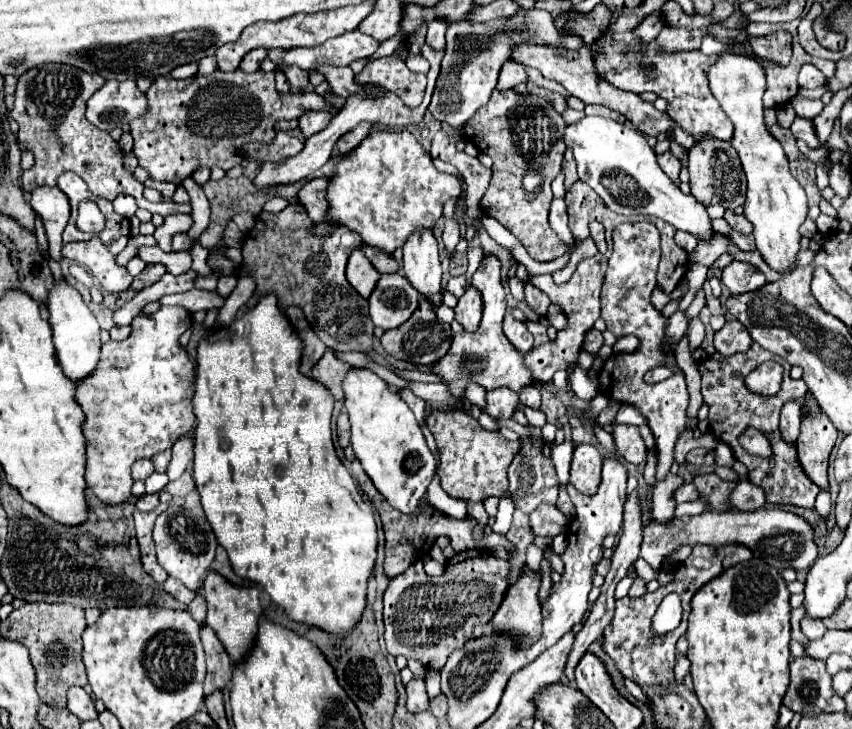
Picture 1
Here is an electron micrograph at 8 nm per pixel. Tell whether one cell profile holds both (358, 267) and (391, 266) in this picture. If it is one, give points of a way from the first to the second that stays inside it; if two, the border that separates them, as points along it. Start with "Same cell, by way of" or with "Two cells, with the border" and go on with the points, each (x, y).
Two cells, with the border (362, 248), (362, 253), (366, 256), (366, 259), (371, 264), (373, 264), (375, 270), (377, 270), (377, 272), (379, 272), (379, 274), (382, 275)

